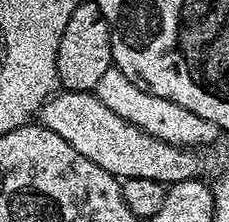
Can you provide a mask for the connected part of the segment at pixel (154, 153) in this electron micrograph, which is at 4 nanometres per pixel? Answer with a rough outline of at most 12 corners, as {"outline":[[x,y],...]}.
{"outline":[[60,90],[37,119],[120,180],[206,176],[202,150]]}

